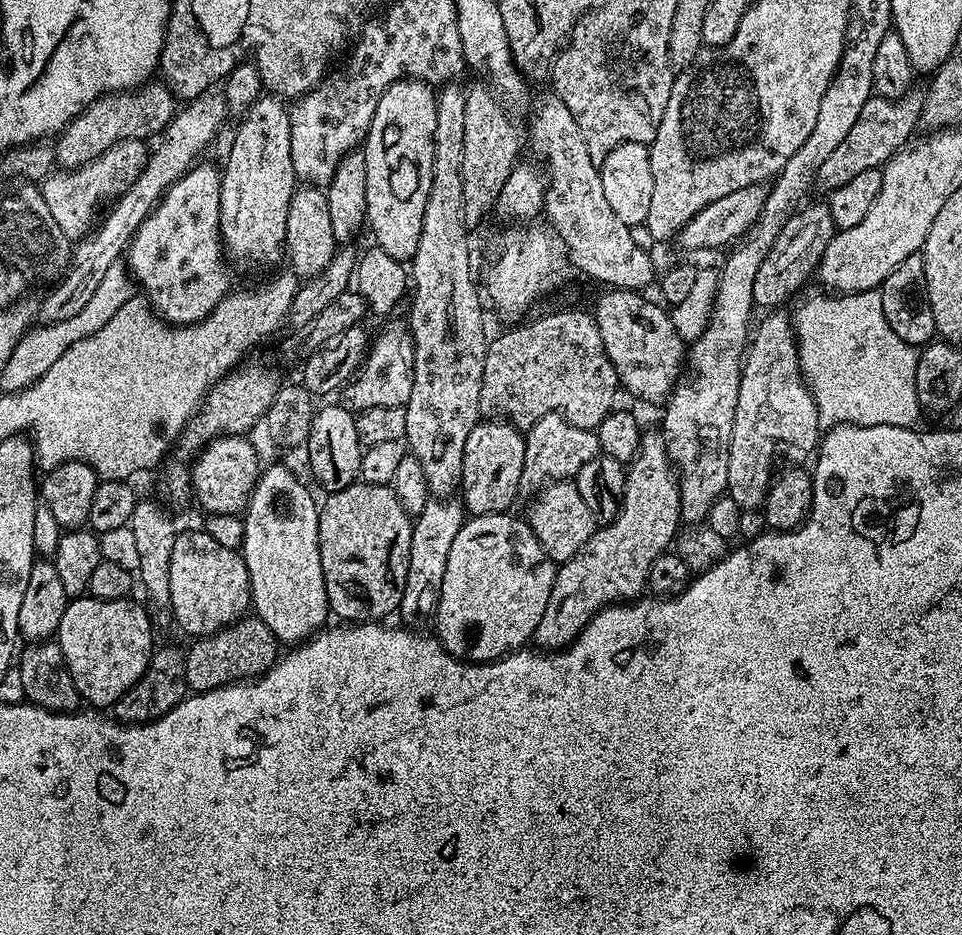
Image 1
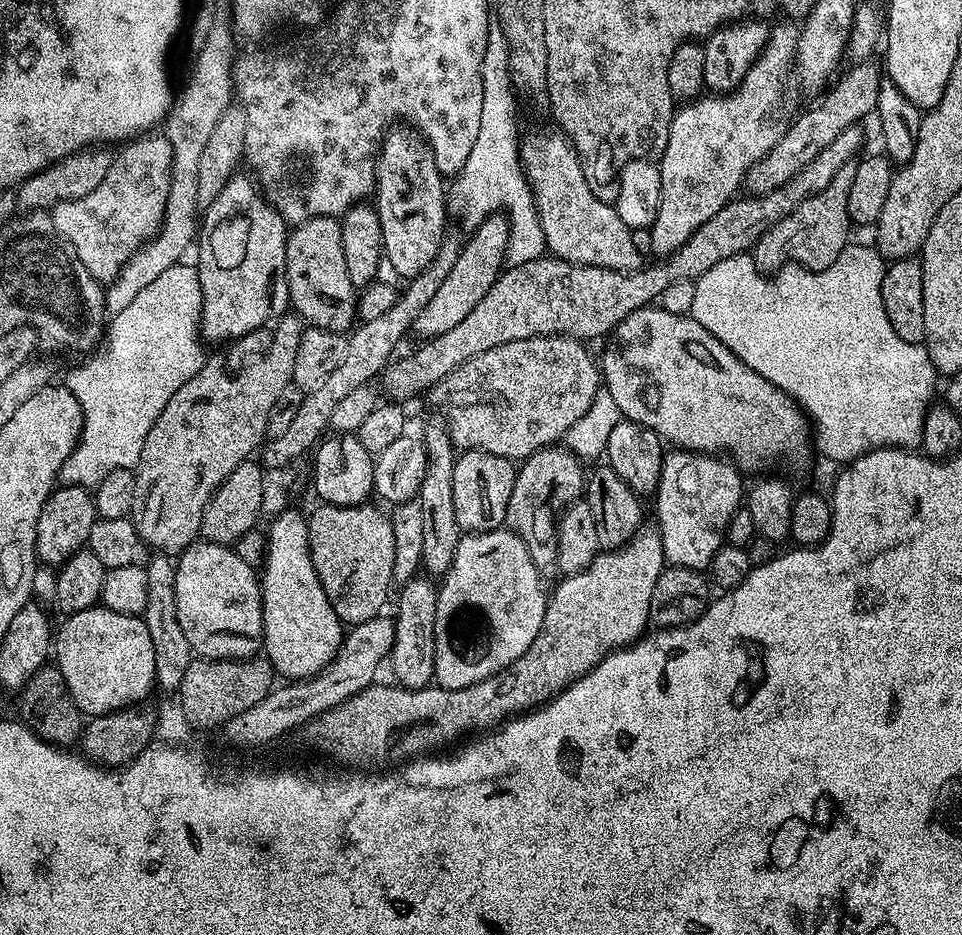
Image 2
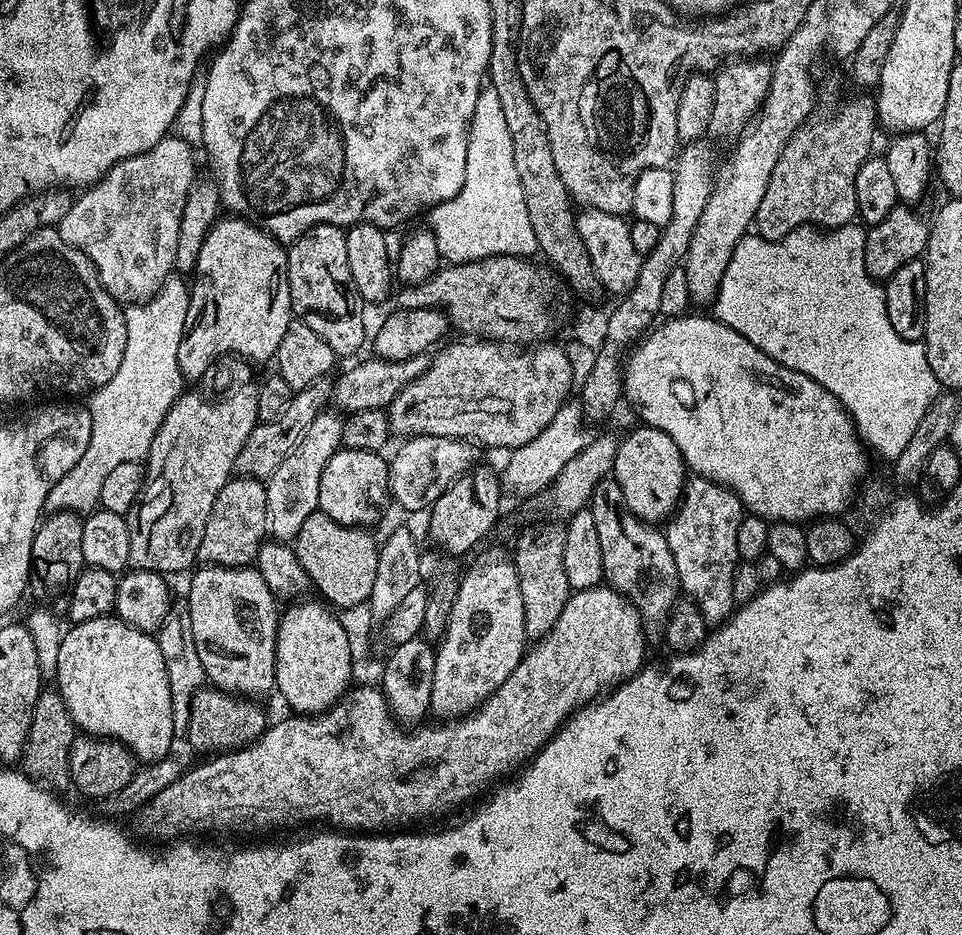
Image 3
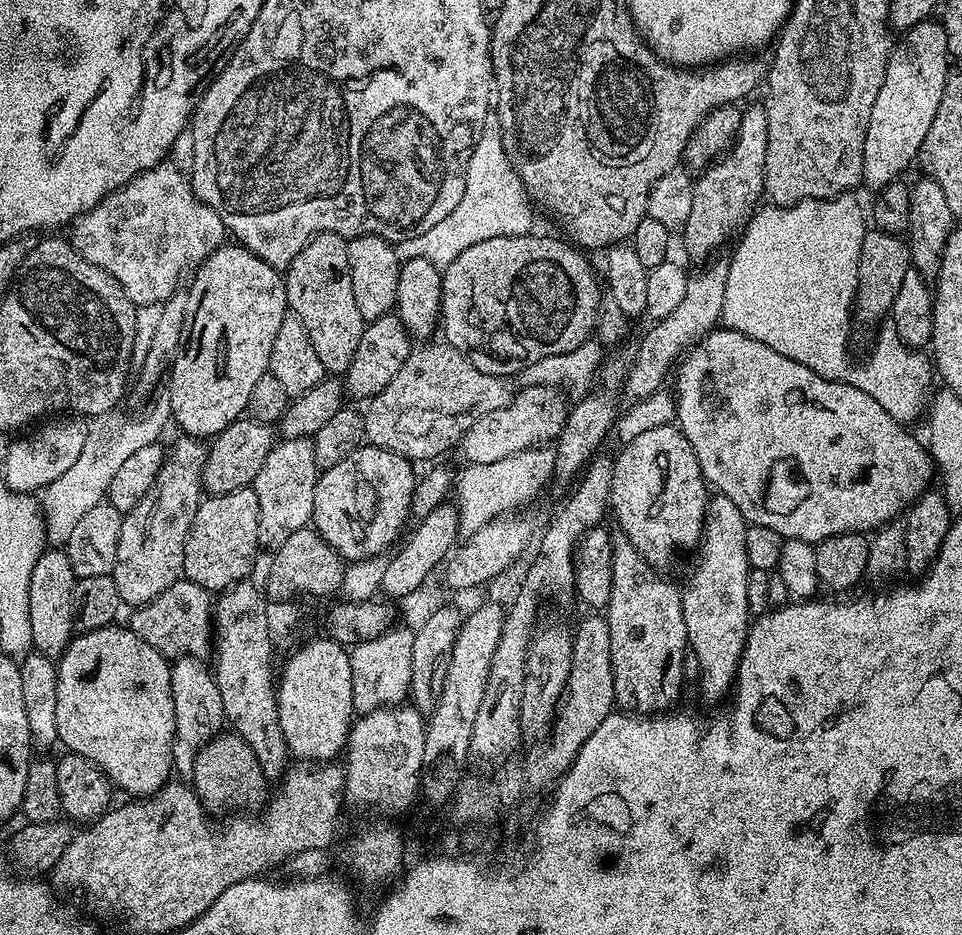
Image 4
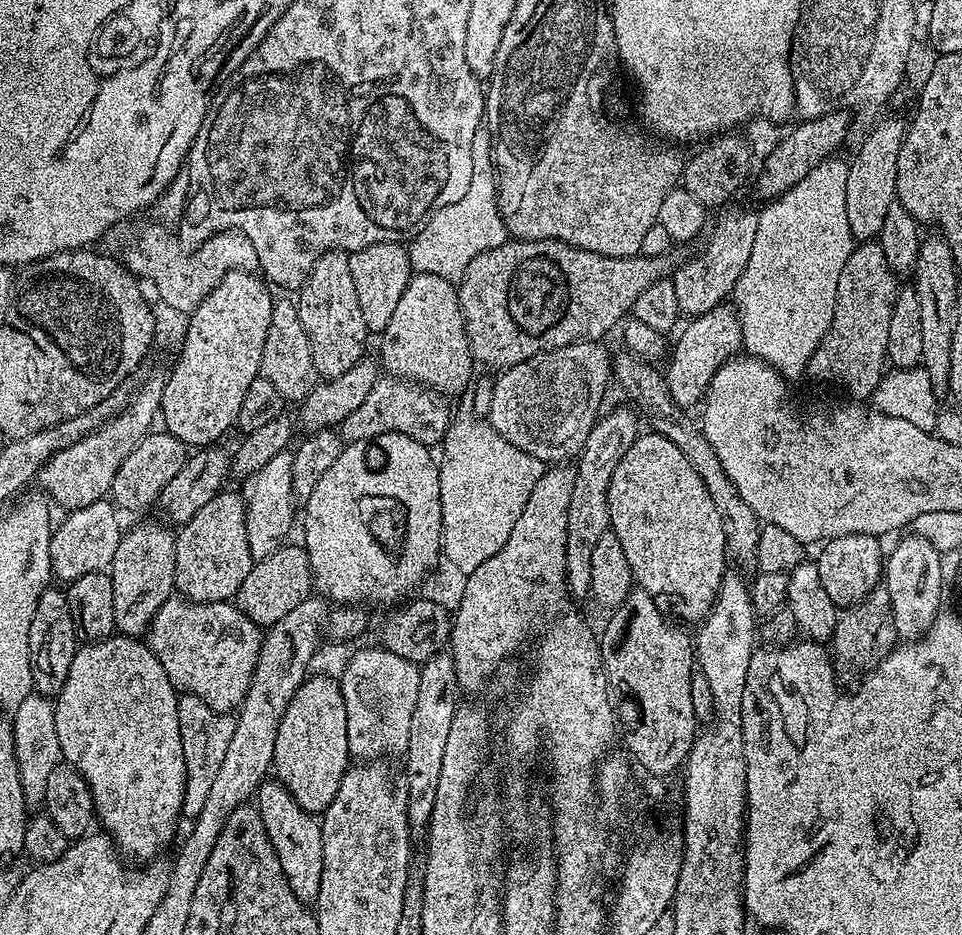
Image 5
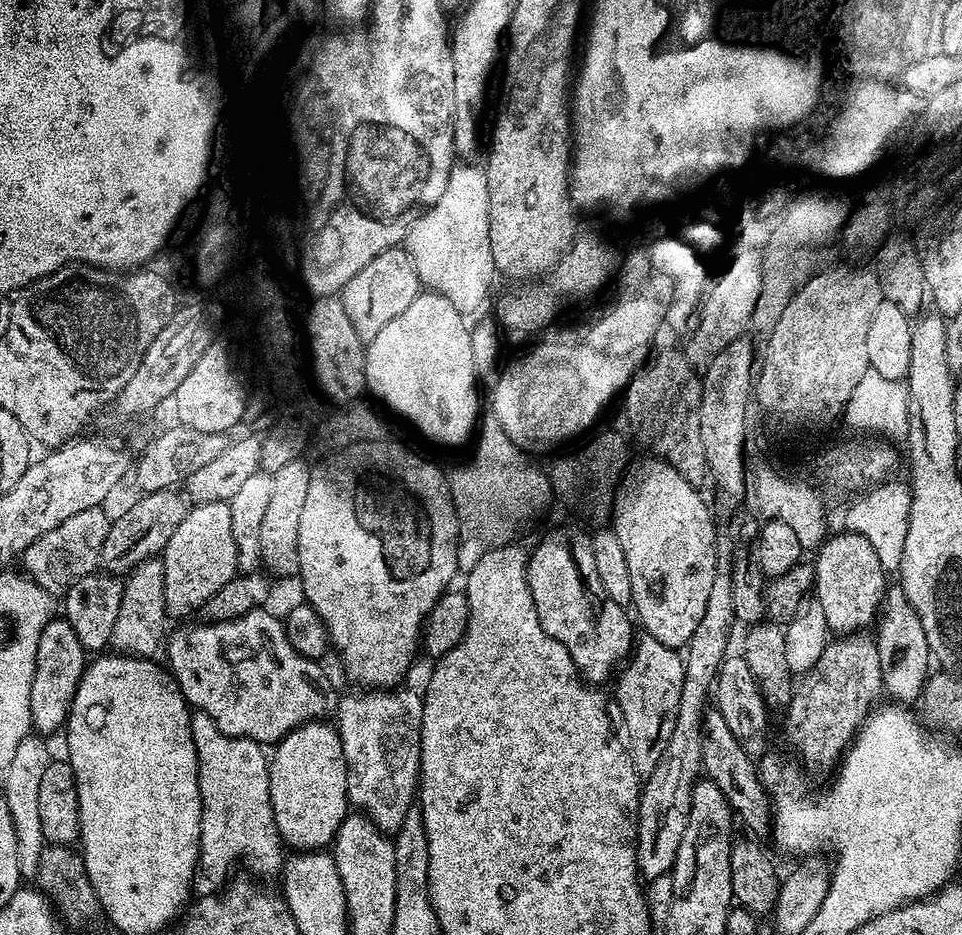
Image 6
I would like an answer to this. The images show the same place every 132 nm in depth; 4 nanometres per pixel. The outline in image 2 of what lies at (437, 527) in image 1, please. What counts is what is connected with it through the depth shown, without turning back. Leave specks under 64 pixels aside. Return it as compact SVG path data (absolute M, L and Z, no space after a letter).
M414 574L399 585L400 597L396 600L394 619L394 646L390 653L391 679L402 688L427 688L433 683L436 671L434 658L434 622L436 621L437 585L427 575Z

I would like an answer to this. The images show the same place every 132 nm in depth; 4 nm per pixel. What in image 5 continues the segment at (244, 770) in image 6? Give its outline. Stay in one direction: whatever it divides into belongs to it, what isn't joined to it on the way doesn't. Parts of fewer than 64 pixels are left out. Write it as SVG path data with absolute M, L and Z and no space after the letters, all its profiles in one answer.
M188 702L186 708L178 708L178 710L198 710L198 712L178 712L178 726L182 734L182 754L186 766L183 815L194 818L202 814L206 794L210 794L210 786L214 782L214 774L218 774L218 766L222 766L222 758L226 758L230 738L234 738L236 722L231 715L223 712L210 714L210 710L196 706L196 702Z

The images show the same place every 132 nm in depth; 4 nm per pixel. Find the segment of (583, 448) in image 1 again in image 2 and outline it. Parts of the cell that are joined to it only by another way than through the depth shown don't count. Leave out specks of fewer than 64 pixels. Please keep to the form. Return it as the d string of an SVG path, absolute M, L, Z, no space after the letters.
M549 446L540 448L523 461L516 469L514 490L510 490L510 506L506 506L504 524L530 550L534 566L542 574L548 574L556 568L558 542L556 526L558 517L566 507L566 502L575 502L586 492L586 468L583 468L581 457L575 456L567 446Z

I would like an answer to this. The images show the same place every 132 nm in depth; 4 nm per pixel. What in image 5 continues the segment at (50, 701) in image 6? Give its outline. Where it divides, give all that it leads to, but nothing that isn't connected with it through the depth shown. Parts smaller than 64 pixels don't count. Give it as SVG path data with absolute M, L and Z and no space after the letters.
M55 586L45 588L34 610L34 622L30 622L32 682L37 693L49 698L60 693L70 674L70 666L76 657L78 647L76 636L78 637L76 617L72 611L72 601L68 599L67 591L59 592Z

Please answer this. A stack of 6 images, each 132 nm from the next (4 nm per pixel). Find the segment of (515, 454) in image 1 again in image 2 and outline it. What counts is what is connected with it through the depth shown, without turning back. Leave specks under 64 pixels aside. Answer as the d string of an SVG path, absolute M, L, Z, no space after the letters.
M481 448L465 449L456 459L454 466L453 475L453 493L454 493L454 514L458 514L458 522L460 523L461 529L465 533L470 532L489 532L495 528L501 527L504 524L504 519L506 518L506 506L510 506L510 490L514 490L514 478L516 477L517 465L511 460L502 458L498 454L490 454L486 450Z

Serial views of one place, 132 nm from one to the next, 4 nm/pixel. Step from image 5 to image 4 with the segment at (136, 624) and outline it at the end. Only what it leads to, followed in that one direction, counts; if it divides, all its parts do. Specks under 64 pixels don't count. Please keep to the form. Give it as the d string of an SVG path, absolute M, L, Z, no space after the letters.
M181 435L167 449L156 485L130 511L123 513L122 534L118 534L118 558L111 578L121 601L139 606L158 598L166 586L184 576L186 542L191 523L202 501L204 467L208 448L203 439Z

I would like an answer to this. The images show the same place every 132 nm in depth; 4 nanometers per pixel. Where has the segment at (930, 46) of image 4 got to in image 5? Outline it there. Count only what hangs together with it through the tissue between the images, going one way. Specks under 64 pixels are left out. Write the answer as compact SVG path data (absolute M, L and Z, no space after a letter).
M884 120L864 141L856 152L856 157L848 164L846 174L846 218L850 222L852 239L856 242L872 242L890 214L890 206L897 203L896 171L898 170L898 150L904 141L905 121Z

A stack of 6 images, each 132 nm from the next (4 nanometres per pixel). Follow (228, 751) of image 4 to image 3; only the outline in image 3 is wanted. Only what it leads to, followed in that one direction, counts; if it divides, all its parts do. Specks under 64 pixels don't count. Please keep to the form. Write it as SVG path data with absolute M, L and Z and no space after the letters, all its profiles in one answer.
M211 686L199 688L190 702L190 722L186 733L189 746L196 752L220 754L254 743L270 723L269 717L264 717L263 710L256 704L259 703L255 699L221 692Z

